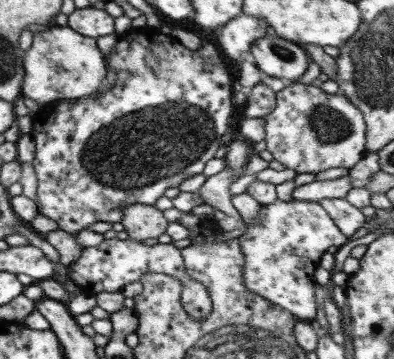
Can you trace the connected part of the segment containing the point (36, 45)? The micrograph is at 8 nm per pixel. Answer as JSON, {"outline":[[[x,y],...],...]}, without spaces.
{"outline":[[[57,26],[47,32],[33,34],[33,46],[25,52],[25,82],[21,92],[39,104],[61,98],[81,98],[97,92],[105,80],[105,74],[103,54],[95,40],[77,34],[69,26]]]}

